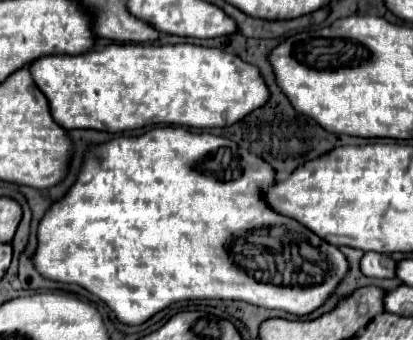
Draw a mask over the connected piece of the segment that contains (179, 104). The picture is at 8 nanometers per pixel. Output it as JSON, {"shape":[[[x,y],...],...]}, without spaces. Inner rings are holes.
{"shape":[[[110,43],[102,49],[94,47],[82,55],[44,55],[28,67],[34,83],[46,95],[54,121],[64,129],[98,129],[120,133],[146,125],[186,125],[196,129],[226,127],[262,107],[268,101],[268,89],[254,65],[242,63],[240,57],[222,49],[198,47],[190,43],[178,45],[142,45],[142,43]]]}

